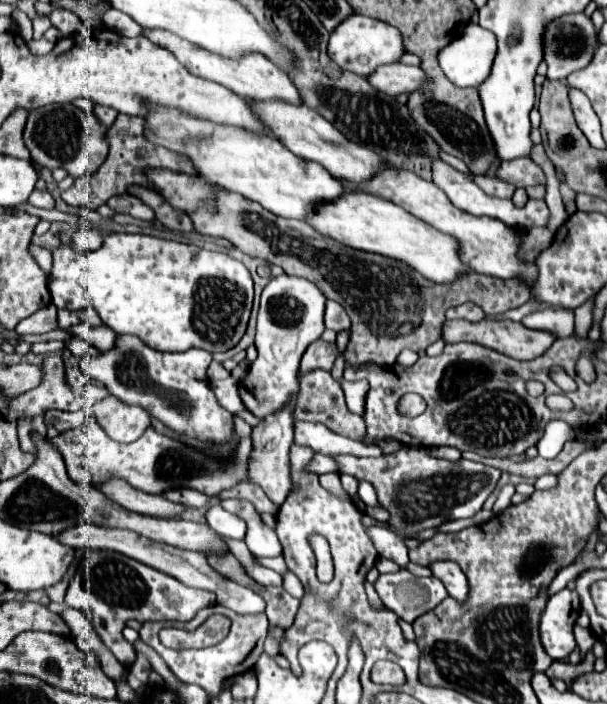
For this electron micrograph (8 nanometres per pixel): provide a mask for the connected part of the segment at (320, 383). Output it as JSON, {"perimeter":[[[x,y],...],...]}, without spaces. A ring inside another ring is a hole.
{"perimeter":[[[315,369],[313,373],[307,373],[305,379],[301,379],[301,393],[299,393],[297,409],[295,409],[295,419],[319,421],[319,423],[327,425],[331,431],[351,437],[351,439],[357,439],[357,441],[361,439],[361,433],[365,433],[361,417],[349,413],[345,407],[341,385],[331,377],[329,371],[323,371],[323,369]]]}

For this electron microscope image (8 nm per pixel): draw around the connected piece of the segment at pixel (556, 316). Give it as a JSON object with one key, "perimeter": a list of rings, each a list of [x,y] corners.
{"perimeter":[[[565,309],[537,311],[537,313],[527,315],[521,323],[529,329],[545,329],[545,331],[557,333],[559,337],[565,337],[565,335],[573,333],[573,313],[565,311]]]}

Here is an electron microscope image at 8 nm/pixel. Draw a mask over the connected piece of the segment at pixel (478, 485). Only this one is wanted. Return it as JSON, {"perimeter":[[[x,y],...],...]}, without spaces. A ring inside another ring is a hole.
{"perimeter":[[[401,447],[397,453],[367,459],[353,455],[333,455],[339,473],[373,483],[379,503],[391,513],[389,523],[399,529],[399,537],[411,537],[427,527],[439,527],[453,519],[469,519],[481,511],[485,499],[497,487],[501,471],[475,461],[447,461],[431,457],[423,447]]]}

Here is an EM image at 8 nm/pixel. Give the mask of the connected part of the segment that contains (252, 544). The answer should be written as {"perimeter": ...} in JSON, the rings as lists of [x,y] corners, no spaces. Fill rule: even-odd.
{"perimeter":[[[225,499],[221,501],[221,507],[239,515],[241,519],[247,521],[247,547],[251,549],[253,555],[257,557],[277,557],[283,553],[283,545],[277,537],[277,533],[273,529],[269,529],[259,513],[255,511],[255,507],[247,501],[239,501],[239,499]]]}

